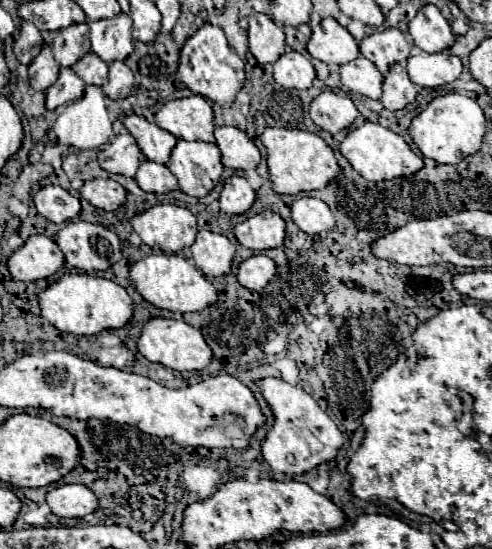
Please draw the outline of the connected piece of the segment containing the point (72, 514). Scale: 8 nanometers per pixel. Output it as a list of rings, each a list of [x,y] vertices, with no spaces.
[[[82,484],[58,486],[46,494],[46,502],[60,518],[84,518],[98,510],[98,498]]]

